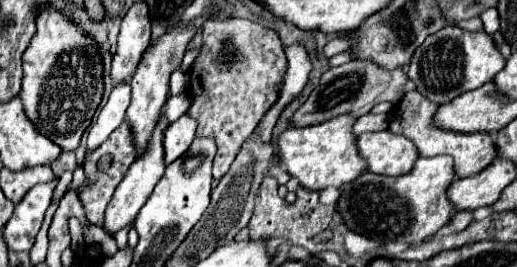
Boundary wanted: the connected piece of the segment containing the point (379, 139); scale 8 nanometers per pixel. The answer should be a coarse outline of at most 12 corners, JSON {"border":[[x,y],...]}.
{"border":[[392,131],[362,133],[360,155],[380,175],[406,175],[416,145]]}

